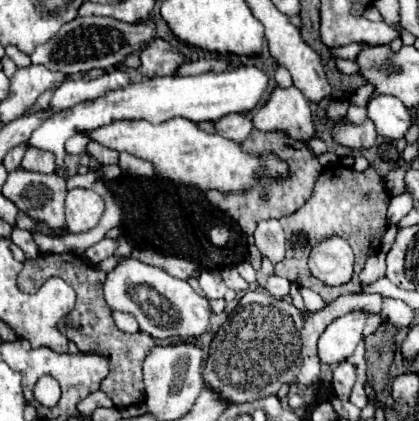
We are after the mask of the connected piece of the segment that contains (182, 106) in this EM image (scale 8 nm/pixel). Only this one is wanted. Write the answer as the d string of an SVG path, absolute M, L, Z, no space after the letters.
M242 66L226 72L206 72L198 76L166 76L166 78L148 78L142 82L134 82L128 88L120 88L120 92L108 92L108 96L98 96L96 100L84 100L84 104L76 104L76 108L68 108L64 112L54 112L48 120L32 132L28 138L28 146L38 150L50 150L58 156L58 174L64 176L62 160L66 156L64 144L70 136L86 130L96 130L116 120L148 120L152 124L160 124L164 120L182 116L192 122L214 122L230 112L248 112L262 98L268 86L268 78L256 66Z

